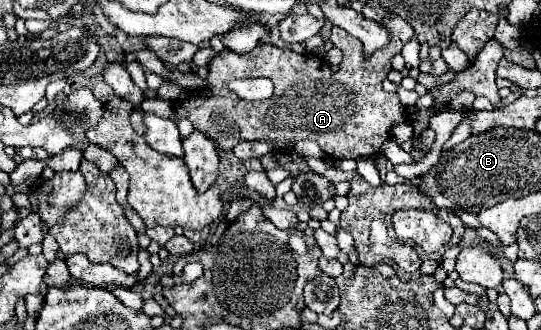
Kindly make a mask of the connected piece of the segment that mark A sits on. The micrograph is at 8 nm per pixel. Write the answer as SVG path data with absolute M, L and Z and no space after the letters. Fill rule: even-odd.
M390 17L380 23L382 27L388 29L388 45L384 49L378 49L372 55L366 55L360 41L352 35L348 35L340 27L332 27L330 40L342 49L344 59L338 67L338 71L332 71L324 61L320 61L316 55L300 55L290 49L278 49L270 43L258 43L250 53L234 53L224 49L220 55L212 59L208 65L208 77L206 77L206 89L200 95L188 95L184 101L174 103L174 115L172 121L188 119L192 121L194 129L198 129L204 137L216 143L216 147L230 151L234 149L240 141L270 141L276 149L288 151L294 149L296 141L312 139L320 145L320 149L334 157L334 159L358 159L358 157L374 157L382 143L388 141L388 131L392 129L394 123L406 121L406 115L402 111L402 105L398 101L396 93L386 93L382 89L382 81L386 79L390 71L390 59L400 53L410 37L414 35L414 29L408 21L402 17ZM246 77L268 77L274 81L274 95L268 101L242 101L236 93L228 91L228 81L232 79L246 79Z

